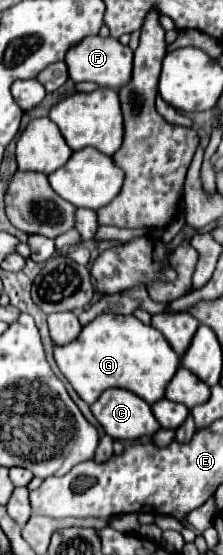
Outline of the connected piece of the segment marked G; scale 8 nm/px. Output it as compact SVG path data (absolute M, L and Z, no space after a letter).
M100 315L88 325L82 327L76 341L70 341L68 345L54 345L54 361L60 369L60 373L68 379L68 383L74 387L74 391L80 395L82 401L92 405L102 391L110 387L122 387L138 397L142 397L148 405L156 403L160 397L164 397L164 385L170 383L178 369L178 355L172 351L164 335L154 329L152 325L144 325L134 315Z

